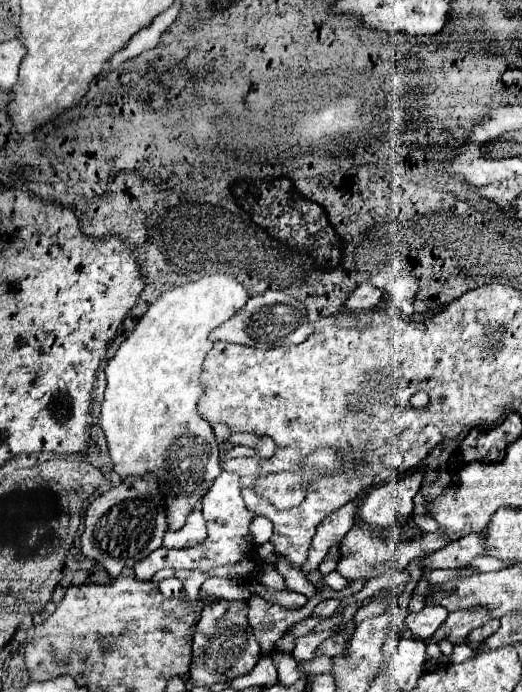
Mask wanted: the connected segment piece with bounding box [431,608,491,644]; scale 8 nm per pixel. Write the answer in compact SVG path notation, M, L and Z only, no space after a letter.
M471 608L471 612L451 612L447 616L447 620L441 624L439 632L435 632L435 638L431 638L431 640L437 642L441 638L447 638L453 644L455 642L463 644L467 634L473 628L479 628L481 624L485 624L487 620L491 620L491 618L487 616L487 610L481 610L481 608Z

